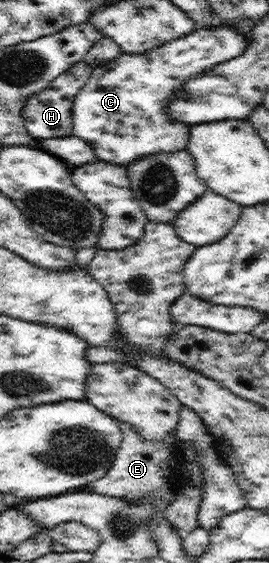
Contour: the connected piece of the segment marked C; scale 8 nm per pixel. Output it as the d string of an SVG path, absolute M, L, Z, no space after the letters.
M199 27L193 34L167 42L161 47L149 50L144 54L122 52L113 61L96 67L92 78L78 95L74 104L74 120L76 135L85 138L97 151L99 160L129 166L135 160L141 160L160 154L161 152L180 152L189 148L193 125L176 120L171 115L170 104L174 94L184 90L189 78L198 78L208 69L214 68L224 61L232 61L240 57L248 48L250 40L238 34L232 27Z

